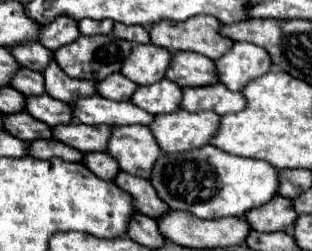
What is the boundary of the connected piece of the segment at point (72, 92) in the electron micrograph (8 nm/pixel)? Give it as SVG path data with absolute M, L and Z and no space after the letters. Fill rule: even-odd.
M50 60L50 64L44 68L42 72L44 76L44 88L46 94L50 94L56 100L62 100L66 104L74 102L78 96L90 96L96 94L94 92L94 80L74 80L68 78L66 74L62 74L62 70L58 68L58 64L54 64L54 60Z

